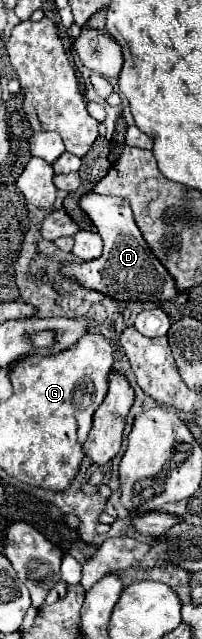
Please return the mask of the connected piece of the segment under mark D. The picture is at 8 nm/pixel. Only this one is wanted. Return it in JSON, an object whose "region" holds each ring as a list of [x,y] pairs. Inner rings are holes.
{"region":[[[88,193],[82,197],[80,207],[88,213],[92,223],[98,227],[98,233],[104,239],[104,253],[94,261],[60,265],[62,277],[82,285],[84,289],[98,291],[106,297],[112,297],[112,299],[124,301],[124,303],[132,303],[132,301],[160,303],[160,301],[172,301],[180,295],[170,271],[166,271],[166,267],[160,263],[160,259],[156,255],[152,255],[150,247],[146,245],[126,199]]]}

